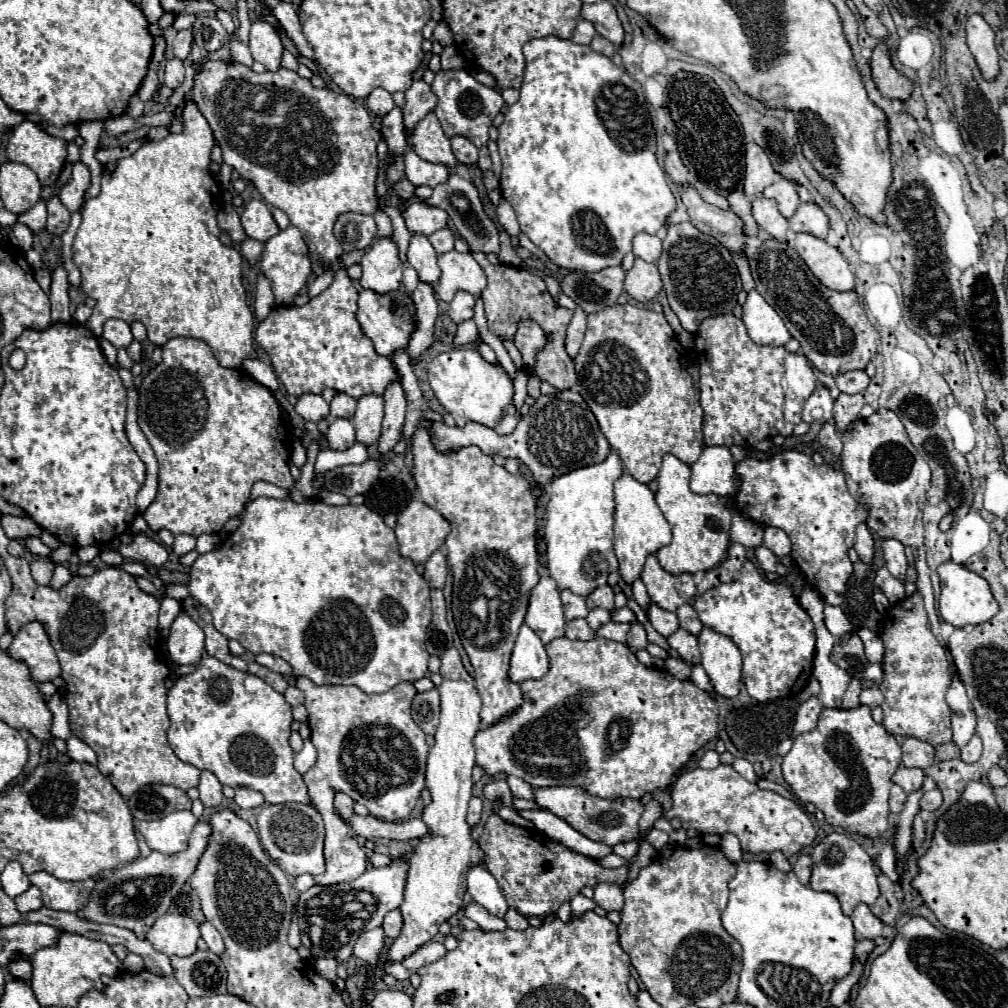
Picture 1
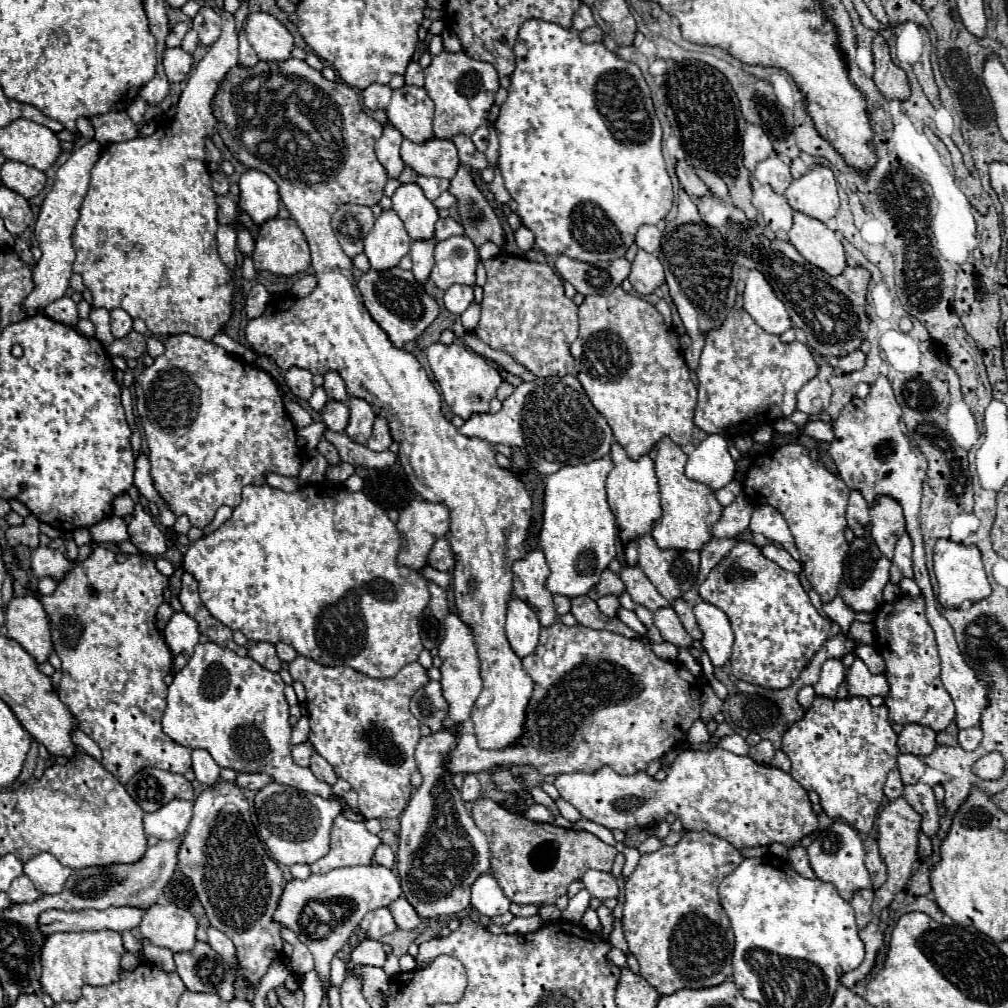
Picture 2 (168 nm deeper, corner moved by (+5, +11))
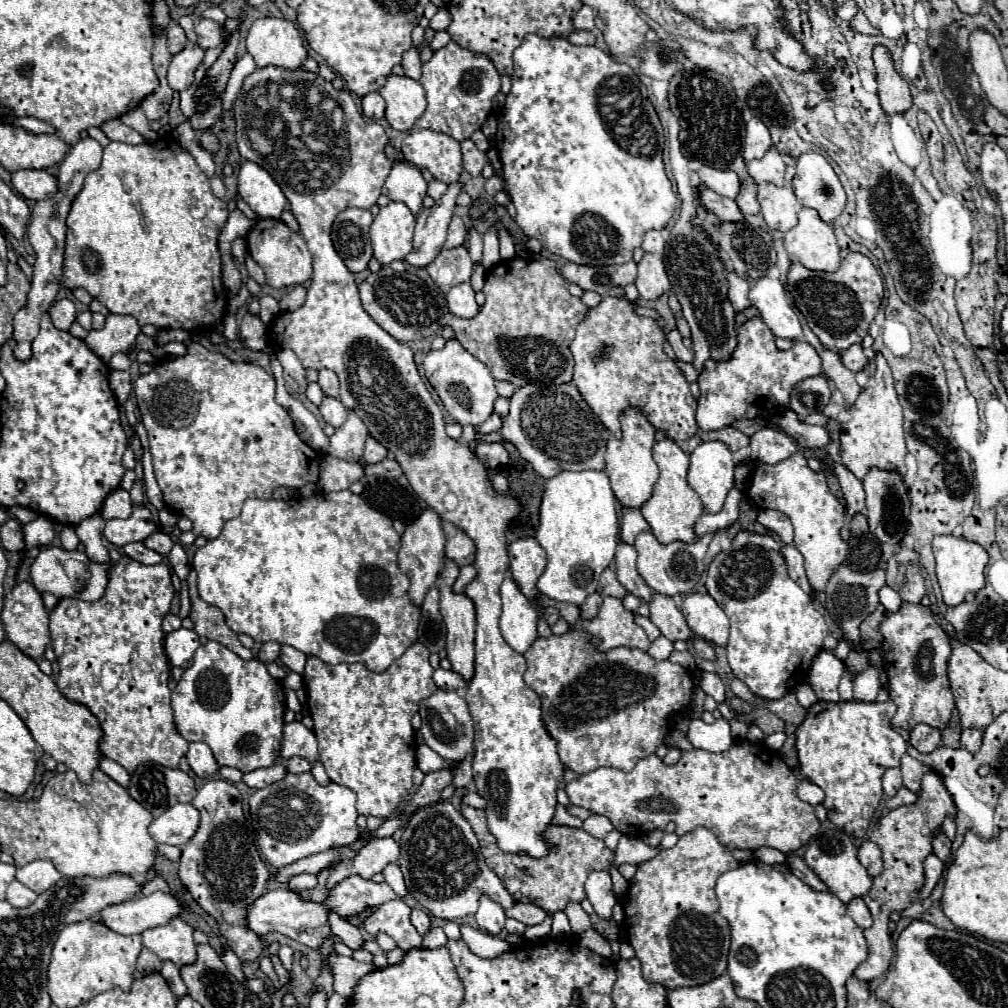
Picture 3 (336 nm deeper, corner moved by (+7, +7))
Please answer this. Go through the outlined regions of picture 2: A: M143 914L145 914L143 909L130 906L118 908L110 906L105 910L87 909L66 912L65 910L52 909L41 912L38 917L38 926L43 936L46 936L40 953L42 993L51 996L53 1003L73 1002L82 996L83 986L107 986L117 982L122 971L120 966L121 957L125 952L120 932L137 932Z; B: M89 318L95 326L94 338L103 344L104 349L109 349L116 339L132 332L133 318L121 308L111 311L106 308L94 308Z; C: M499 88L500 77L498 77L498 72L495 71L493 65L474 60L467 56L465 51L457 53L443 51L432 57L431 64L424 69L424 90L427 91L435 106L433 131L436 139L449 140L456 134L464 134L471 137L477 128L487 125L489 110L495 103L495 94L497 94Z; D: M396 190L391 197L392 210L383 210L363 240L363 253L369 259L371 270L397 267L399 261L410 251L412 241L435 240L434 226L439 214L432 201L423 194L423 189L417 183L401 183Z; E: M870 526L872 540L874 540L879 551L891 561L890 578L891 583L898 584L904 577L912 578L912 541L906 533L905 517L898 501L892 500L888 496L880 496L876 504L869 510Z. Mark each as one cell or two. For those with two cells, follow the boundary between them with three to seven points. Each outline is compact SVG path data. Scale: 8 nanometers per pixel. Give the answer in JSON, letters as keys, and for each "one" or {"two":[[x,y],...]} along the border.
{"A":{"two":[[119,932],[112,929],[57,931],[46,937]]},"B":{"two":[[110,311],[109,329],[116,338]]},"C":"one","D":{"two":[[392,208],[403,224],[412,240]]},"E":{"two":[[905,533],[895,542],[892,559]]}}

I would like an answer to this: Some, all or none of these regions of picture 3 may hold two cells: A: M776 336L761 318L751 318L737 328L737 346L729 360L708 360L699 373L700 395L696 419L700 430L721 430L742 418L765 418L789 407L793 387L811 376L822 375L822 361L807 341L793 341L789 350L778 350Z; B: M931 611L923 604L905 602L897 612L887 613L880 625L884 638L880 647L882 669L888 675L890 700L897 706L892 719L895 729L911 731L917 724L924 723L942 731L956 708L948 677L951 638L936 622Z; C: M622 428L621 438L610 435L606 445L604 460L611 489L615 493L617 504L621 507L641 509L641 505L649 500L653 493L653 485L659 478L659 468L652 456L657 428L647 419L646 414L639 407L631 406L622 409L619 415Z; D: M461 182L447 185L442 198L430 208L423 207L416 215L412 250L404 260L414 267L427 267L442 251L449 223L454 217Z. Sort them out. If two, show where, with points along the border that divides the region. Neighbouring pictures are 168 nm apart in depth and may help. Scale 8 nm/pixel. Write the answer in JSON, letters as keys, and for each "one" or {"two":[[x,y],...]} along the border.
{"A":"one","B":"one","C":"one","D":"one"}

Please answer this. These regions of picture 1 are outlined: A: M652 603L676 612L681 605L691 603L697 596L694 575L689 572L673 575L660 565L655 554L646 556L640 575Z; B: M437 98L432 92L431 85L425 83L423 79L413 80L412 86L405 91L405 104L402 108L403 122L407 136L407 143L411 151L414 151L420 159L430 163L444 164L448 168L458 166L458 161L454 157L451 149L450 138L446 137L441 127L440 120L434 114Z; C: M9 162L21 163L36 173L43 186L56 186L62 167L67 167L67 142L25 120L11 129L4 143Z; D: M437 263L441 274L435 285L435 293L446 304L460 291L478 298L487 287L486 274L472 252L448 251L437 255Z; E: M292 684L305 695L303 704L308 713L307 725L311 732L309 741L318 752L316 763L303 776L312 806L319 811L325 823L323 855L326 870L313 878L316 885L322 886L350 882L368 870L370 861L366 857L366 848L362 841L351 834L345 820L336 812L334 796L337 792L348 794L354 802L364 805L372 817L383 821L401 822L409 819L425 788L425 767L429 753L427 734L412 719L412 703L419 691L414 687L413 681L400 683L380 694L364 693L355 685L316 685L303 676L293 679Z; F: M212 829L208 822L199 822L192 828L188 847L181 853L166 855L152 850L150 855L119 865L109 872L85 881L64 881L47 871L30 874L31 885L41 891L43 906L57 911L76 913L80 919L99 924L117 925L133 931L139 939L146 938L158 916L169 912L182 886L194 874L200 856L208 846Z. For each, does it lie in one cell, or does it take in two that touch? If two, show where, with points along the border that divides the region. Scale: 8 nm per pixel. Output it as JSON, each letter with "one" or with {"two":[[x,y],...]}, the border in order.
{"A":"one","B":{"two":[[433,110],[430,110],[409,133]]},"C":"one","D":"one","E":"one","F":{"two":[[95,878],[95,882],[88,893],[84,905],[74,912]]}}

